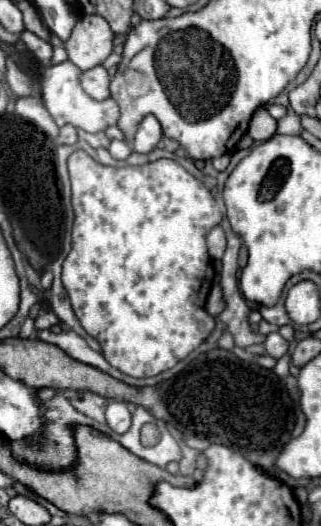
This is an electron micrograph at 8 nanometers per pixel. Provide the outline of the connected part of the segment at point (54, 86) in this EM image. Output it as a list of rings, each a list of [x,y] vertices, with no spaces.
[[[31,31],[23,33],[23,41],[29,47],[29,51],[35,55],[35,59],[37,59],[37,63],[41,67],[39,69],[41,71],[41,99],[43,99],[45,109],[51,113],[53,121],[59,127],[63,127],[63,125],[69,123],[69,125],[73,125],[77,129],[83,129],[83,131],[89,131],[89,133],[97,133],[97,131],[103,131],[105,127],[117,123],[117,119],[119,119],[119,107],[117,107],[117,103],[111,97],[107,97],[105,101],[97,101],[97,99],[89,97],[81,89],[81,83],[79,83],[81,69],[77,69],[77,65],[73,65],[71,61],[63,61],[59,65],[51,63],[53,45],[49,41],[37,37]]]

